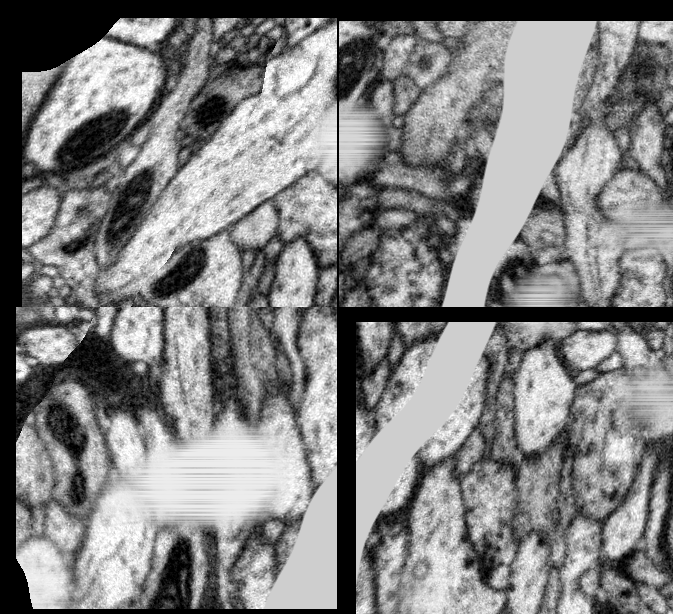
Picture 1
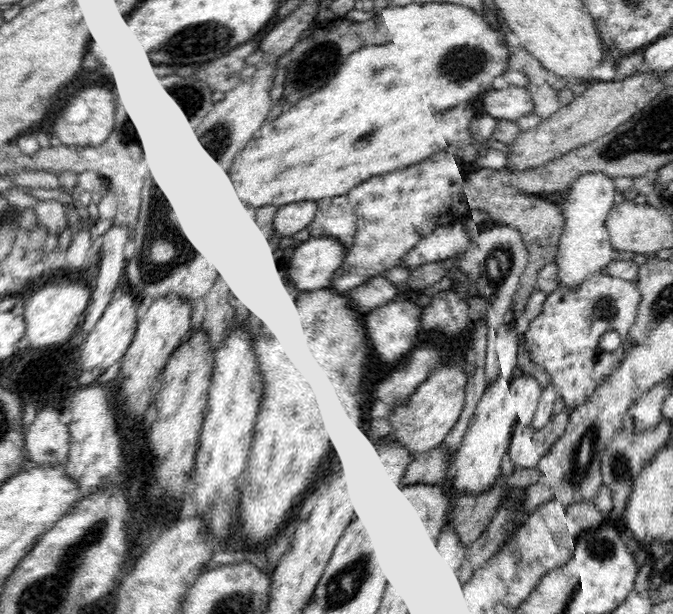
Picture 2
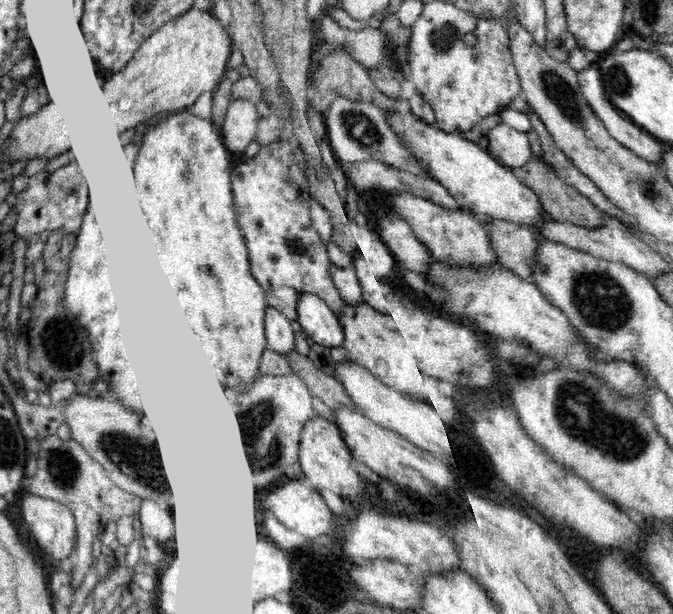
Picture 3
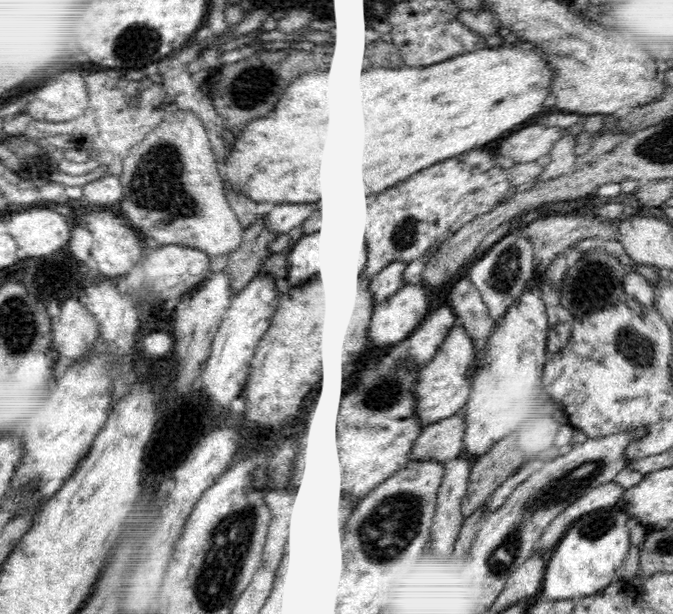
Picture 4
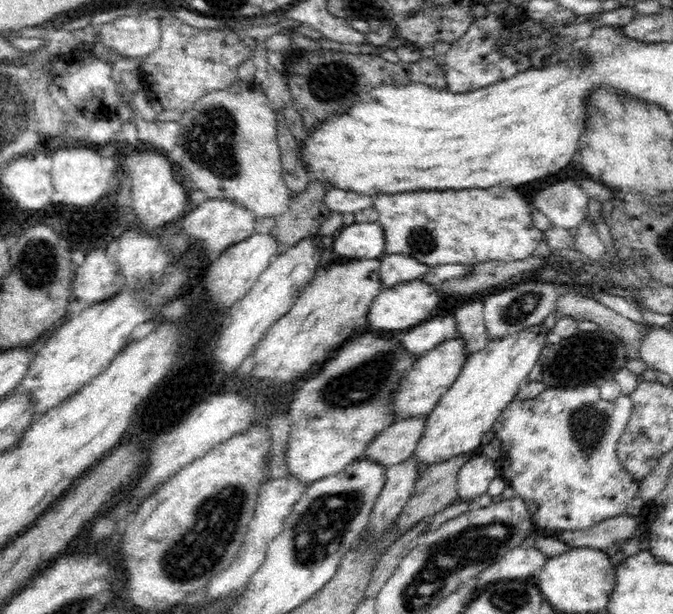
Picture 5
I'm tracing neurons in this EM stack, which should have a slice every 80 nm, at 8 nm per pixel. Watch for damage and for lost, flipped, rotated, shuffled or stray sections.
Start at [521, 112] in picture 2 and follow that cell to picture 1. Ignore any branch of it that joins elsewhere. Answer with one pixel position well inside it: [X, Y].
[395, 58]

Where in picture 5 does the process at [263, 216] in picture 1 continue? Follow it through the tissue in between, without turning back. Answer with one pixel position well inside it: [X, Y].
[342, 201]

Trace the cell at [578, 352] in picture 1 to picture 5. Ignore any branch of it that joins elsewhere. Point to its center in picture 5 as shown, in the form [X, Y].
[476, 476]

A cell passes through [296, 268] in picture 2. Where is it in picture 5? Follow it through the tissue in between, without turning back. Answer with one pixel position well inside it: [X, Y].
[367, 240]

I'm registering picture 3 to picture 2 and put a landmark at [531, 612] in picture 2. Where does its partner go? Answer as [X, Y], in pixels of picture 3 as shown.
[659, 166]

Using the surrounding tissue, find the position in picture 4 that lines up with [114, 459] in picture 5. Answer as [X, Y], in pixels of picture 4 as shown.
[138, 510]

